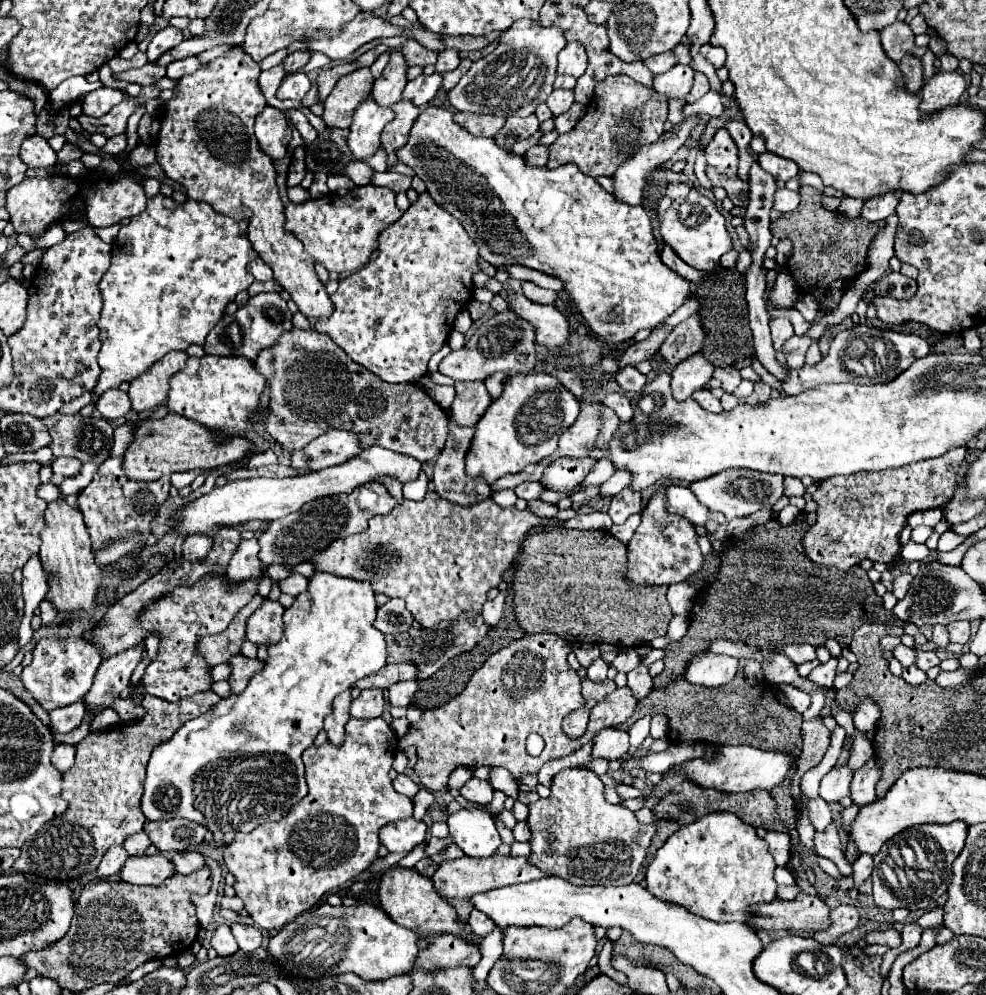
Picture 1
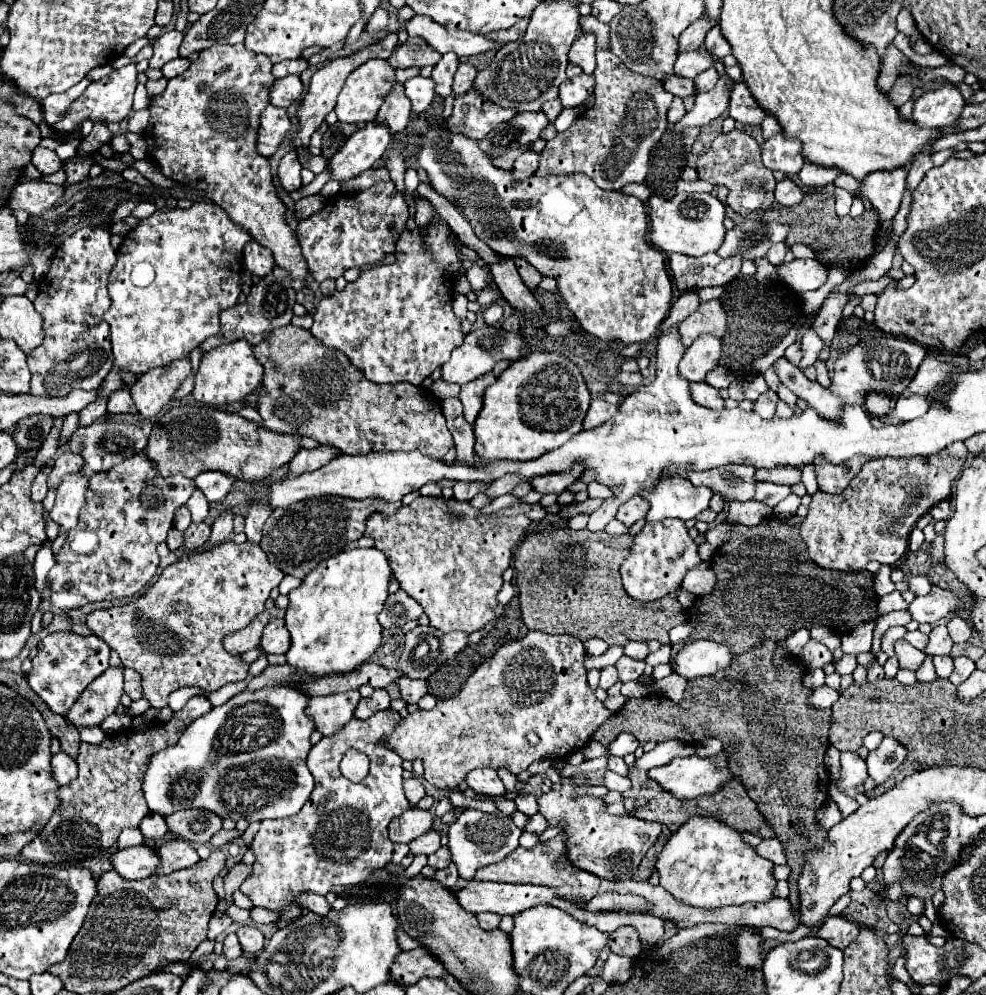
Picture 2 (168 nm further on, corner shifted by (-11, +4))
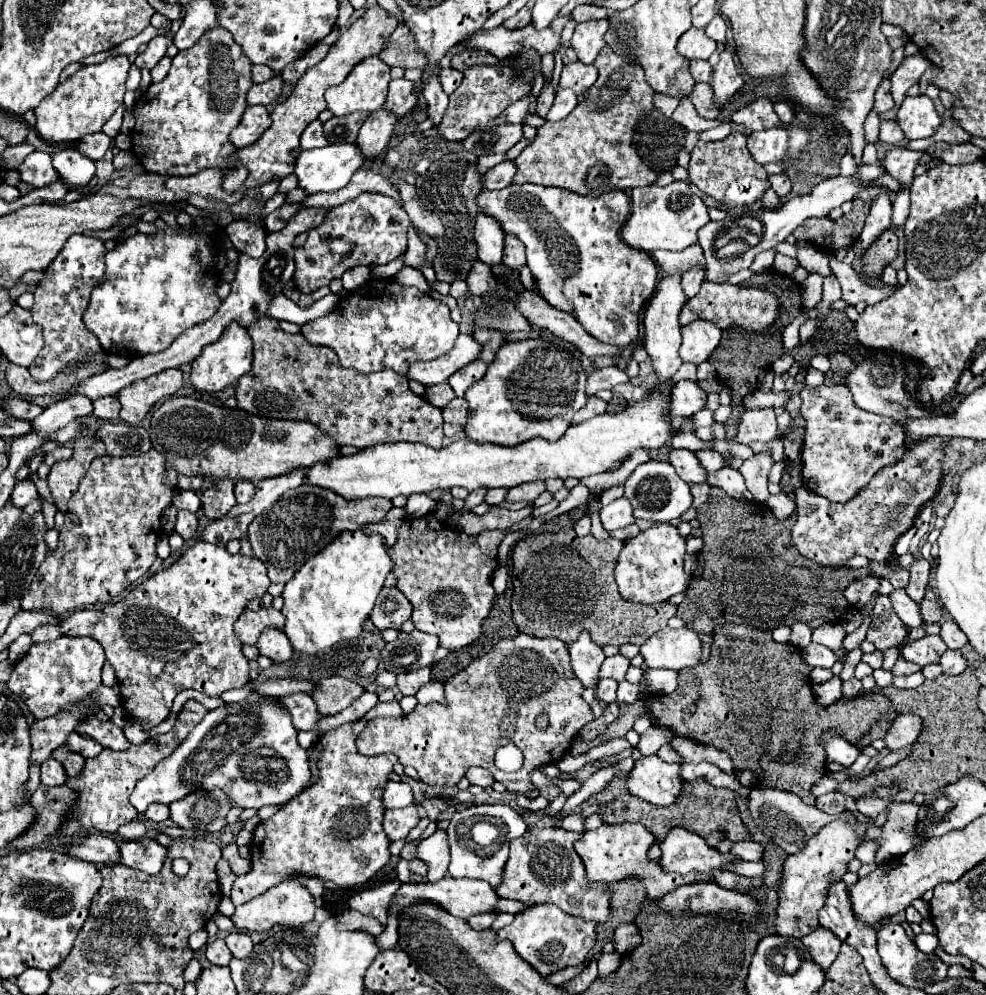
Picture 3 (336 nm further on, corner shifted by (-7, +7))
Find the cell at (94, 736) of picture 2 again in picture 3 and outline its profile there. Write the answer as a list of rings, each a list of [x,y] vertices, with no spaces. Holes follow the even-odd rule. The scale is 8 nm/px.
[[[73,731],[67,739],[65,739],[65,745],[69,747],[69,751],[73,753],[79,753],[81,757],[97,757],[97,753],[103,751],[103,747],[95,741],[95,739],[87,739],[83,735],[79,735],[77,731]]]

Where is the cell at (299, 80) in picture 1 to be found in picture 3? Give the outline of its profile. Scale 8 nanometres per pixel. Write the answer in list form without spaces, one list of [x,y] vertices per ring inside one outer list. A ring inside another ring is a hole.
[[[273,77],[265,83],[253,85],[247,93],[247,105],[271,105],[279,99],[281,89],[283,89],[281,77]]]

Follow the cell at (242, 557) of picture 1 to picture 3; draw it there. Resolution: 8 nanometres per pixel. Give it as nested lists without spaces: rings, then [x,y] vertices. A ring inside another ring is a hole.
[[[237,481],[235,483],[235,497],[237,497],[237,503],[247,503],[251,501],[255,495],[255,483],[253,481]]]

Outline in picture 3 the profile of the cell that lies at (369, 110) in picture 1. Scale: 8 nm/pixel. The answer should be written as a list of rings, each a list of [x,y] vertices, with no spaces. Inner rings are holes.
[[[339,143],[339,145],[321,147],[321,149],[301,151],[297,157],[297,165],[295,165],[295,177],[299,181],[297,187],[303,189],[307,195],[339,191],[349,183],[351,175],[363,167],[363,163],[365,163],[365,157],[361,155],[355,143]]]

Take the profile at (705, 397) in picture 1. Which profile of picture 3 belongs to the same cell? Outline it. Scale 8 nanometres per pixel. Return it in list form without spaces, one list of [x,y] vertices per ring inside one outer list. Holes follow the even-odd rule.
[[[679,381],[671,389],[669,415],[673,417],[673,423],[681,423],[685,417],[691,417],[699,409],[703,409],[705,401],[707,395],[695,381]]]

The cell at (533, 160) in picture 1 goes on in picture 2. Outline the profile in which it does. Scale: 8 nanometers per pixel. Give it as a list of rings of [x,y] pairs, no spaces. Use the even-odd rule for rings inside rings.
[[[529,150],[525,154],[521,154],[515,164],[513,164],[513,170],[515,170],[515,178],[517,180],[523,180],[531,174],[535,174],[537,166],[539,166],[539,160],[541,160],[541,152],[535,152],[535,150]]]

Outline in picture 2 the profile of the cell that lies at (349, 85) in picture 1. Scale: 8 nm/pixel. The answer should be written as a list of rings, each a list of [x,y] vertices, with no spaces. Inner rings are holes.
[[[369,60],[363,66],[359,66],[343,84],[343,90],[337,96],[337,106],[335,114],[341,122],[349,124],[359,124],[359,122],[371,122],[375,120],[383,98],[389,94],[391,86],[395,82],[395,68],[389,66],[387,60]]]

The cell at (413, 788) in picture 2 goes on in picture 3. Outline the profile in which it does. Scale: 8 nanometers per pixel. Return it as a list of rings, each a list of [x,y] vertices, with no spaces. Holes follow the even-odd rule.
[[[389,781],[383,789],[383,807],[393,809],[393,807],[407,807],[413,805],[413,793],[407,783],[401,781]]]

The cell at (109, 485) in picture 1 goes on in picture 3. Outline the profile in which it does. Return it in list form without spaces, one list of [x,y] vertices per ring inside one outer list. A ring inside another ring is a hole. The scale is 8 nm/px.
[[[155,449],[137,457],[95,457],[85,477],[81,479],[77,493],[73,493],[69,501],[65,523],[59,531],[59,547],[49,551],[45,561],[39,565],[29,591],[21,599],[21,609],[47,609],[55,615],[63,615],[85,605],[105,605],[139,577],[143,577],[151,563],[157,559],[155,541],[161,531],[159,519],[163,509],[171,505],[175,487],[175,469],[167,469],[165,455]]]

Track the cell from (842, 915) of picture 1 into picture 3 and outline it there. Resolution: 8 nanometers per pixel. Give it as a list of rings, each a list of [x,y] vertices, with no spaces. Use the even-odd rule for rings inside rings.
[[[817,927],[813,933],[809,933],[809,937],[805,935],[801,943],[809,951],[813,963],[821,965],[823,973],[827,973],[829,965],[835,961],[841,947],[841,941],[829,929],[823,929],[823,927]]]

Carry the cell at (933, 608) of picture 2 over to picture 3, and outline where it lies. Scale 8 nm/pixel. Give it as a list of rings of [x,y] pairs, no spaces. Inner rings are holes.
[[[895,589],[891,595],[891,605],[895,609],[895,613],[899,615],[899,619],[911,629],[911,627],[917,627],[923,623],[921,619],[921,613],[919,613],[919,605],[915,601],[909,599],[909,595],[903,593],[903,589]]]

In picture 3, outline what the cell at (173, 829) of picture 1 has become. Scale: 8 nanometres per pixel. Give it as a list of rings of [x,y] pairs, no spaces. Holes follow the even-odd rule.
[[[221,789],[189,793],[183,799],[177,799],[169,805],[171,809],[171,821],[177,827],[191,829],[191,831],[207,831],[207,833],[219,833],[227,821],[227,813],[231,809],[229,799]]]

